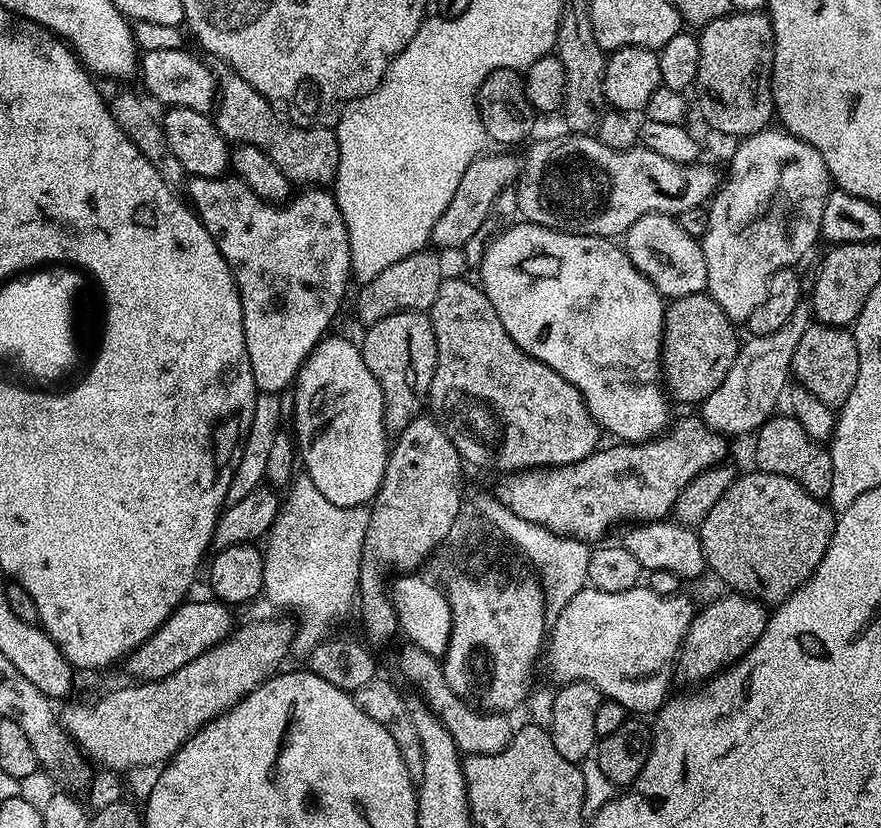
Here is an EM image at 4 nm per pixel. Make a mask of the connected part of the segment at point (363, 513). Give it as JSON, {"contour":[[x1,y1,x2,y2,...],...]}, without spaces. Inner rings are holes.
{"contour":[[300,474,293,479,283,497,280,513,274,518,269,530,266,543,263,545,264,554,264,591,263,599,268,599,276,608,300,608,305,617,302,620,304,636,308,642,321,639,320,630,324,620,336,620,348,611,353,611,358,600,360,586,360,559,364,549,364,539,368,529,367,507,343,508,329,502,314,482,306,474]]}

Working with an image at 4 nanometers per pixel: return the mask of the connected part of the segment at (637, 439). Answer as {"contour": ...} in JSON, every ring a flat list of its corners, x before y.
{"contour":[[517,222,488,245,478,265,478,271,480,271,478,283,490,298,498,318,502,318,502,326,506,326,506,334,510,334,510,338,514,338,514,342,523,352,530,354,538,362,550,366,550,370,562,374,562,378,566,378,566,382,573,384,582,394,590,414,607,435,609,432,610,435,617,436,615,438,617,441,638,444,661,435,669,427,668,404,670,405,670,397,664,387,660,366,666,300,661,296,660,291,636,269,634,262,630,262,628,253,615,239,606,236,579,236,568,232,555,232,553,228]]}

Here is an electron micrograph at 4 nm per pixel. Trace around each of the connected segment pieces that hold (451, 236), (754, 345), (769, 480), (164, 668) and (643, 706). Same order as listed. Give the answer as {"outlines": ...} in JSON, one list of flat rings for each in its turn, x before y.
{"outlines":[[[481,154,476,157,470,166,466,166,466,174,462,174,462,182,458,182,458,190,454,190,454,198,450,198,450,206,438,218,438,222,432,231,431,243,437,249,456,248,463,249,474,234,478,234,478,226,486,222,486,214,490,214,490,206,494,203,500,191,515,185,522,167,519,159,512,156,488,156]],[[802,302,791,314,786,326,772,334,749,337,749,341,746,340,741,345,722,384,701,403,700,418,708,428,723,436,746,432,750,434,775,413,775,407,782,400,791,377,794,352,802,335,811,327,813,318,811,307]],[[759,470,751,471,746,473,745,476,744,473,737,475,735,482,730,486,730,490,726,490,726,494,722,494,722,498,718,498,718,502,714,502,714,510,710,510,710,514,706,514,706,518,698,525,698,535,704,551,705,565,722,583,729,584,732,587,729,589,733,593,750,596,754,600,759,600,765,606,778,606,783,600,789,600,795,592,801,591,804,585,811,581,813,574,822,562,822,558,828,552,828,547,836,530,837,517,825,501,806,494,806,490,802,490,802,486,798,486,798,482,794,482,782,474,770,474]],[[189,599,179,604,166,618,166,622,159,630,152,635,142,646,138,646,128,657,128,672,132,678,139,678,141,681,161,680,186,666,186,662,194,662,198,654,210,650,215,644,225,640,232,635,234,623,232,624,233,609,223,602,215,599,208,600]],[[585,586,568,601,546,636,546,660,561,685,581,680,594,685,601,697,618,702,625,713,659,713,669,699,668,679,678,660,694,607,684,594,663,596,647,586,606,593]]]}

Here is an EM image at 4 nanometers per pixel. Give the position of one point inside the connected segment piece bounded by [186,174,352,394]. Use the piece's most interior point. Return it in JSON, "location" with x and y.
{"location":[290,263]}

